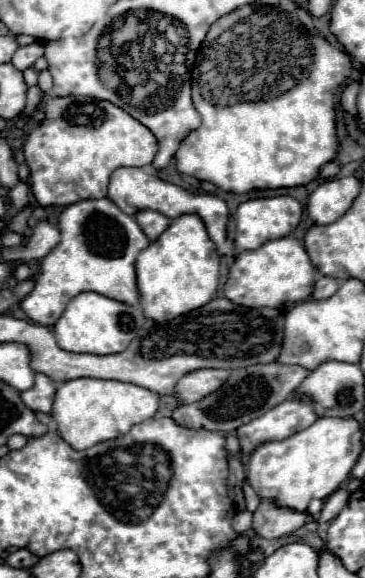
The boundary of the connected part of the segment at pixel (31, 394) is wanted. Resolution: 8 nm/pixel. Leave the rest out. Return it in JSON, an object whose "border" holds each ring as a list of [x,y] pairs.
{"border":[[[43,373],[35,375],[35,383],[33,383],[31,389],[19,393],[19,397],[23,399],[23,403],[29,409],[43,411],[43,413],[51,413],[53,395],[55,395],[55,383],[47,375],[43,375]]]}

